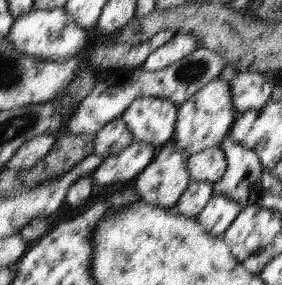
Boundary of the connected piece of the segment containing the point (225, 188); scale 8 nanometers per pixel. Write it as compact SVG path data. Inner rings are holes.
M228 137L219 145L225 153L227 169L223 179L212 184L214 195L225 195L242 208L257 204L263 194L263 167L255 151L237 145Z

